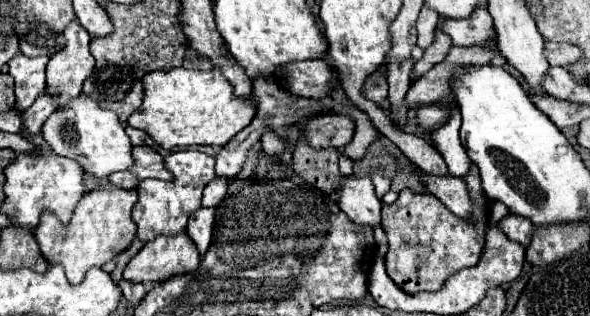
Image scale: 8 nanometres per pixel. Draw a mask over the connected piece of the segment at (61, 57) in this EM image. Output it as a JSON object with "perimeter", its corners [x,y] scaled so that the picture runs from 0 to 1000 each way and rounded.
{"perimeter":[[[122,63],[108,95],[112,139],[98,158],[78,215],[78,285],[98,297],[98,335],[112,329],[119,304],[139,291],[139,259],[159,222],[159,177],[149,158],[153,108],[132,63]]]}

